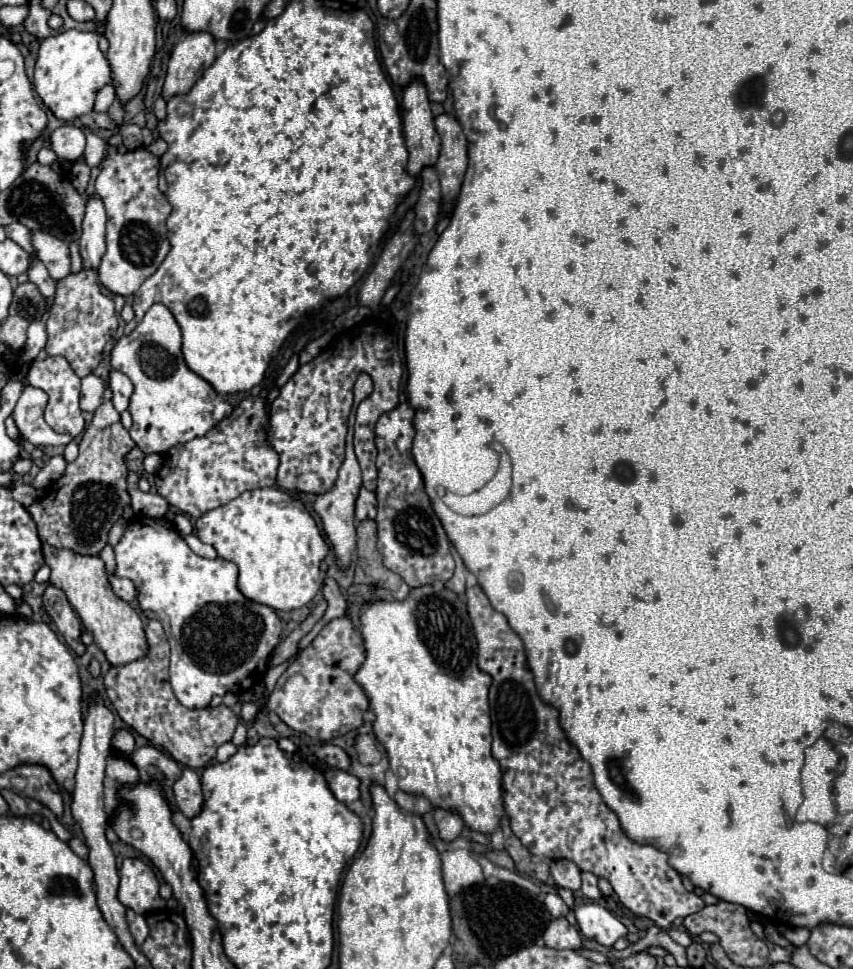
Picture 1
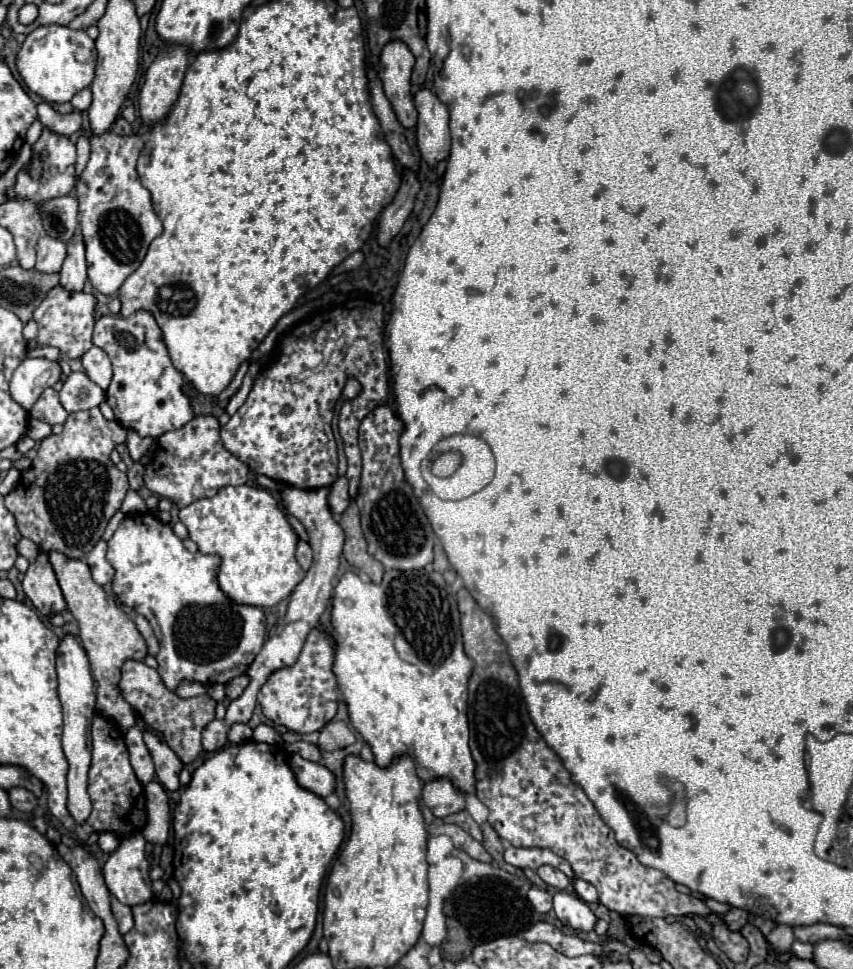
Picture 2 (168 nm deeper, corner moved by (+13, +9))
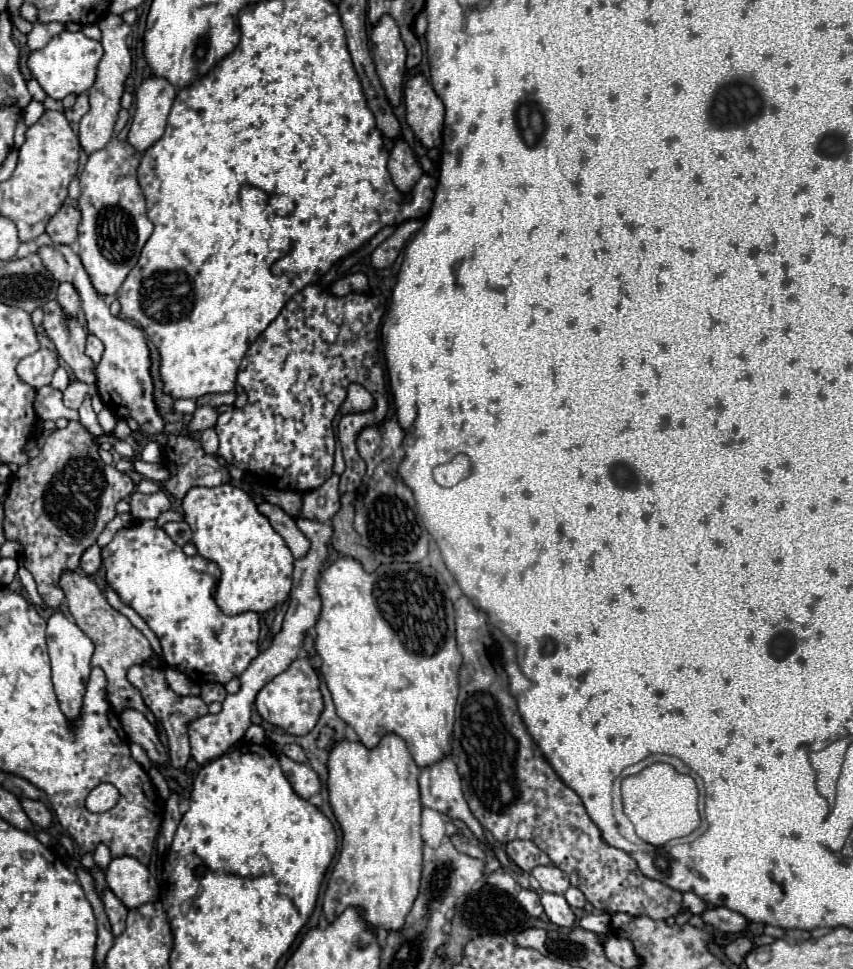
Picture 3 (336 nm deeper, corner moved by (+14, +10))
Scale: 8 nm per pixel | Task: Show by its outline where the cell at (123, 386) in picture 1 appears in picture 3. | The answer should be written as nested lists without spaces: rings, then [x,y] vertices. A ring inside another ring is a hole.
[[[89,334],[87,336],[87,350],[85,350],[85,354],[89,354],[89,358],[93,358],[93,362],[97,364],[101,360],[101,354],[103,354],[103,342],[97,336]]]

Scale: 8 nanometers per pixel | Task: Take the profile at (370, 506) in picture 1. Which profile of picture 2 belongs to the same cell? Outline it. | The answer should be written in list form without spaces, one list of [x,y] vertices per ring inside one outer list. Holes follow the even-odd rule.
[[[338,477],[338,481],[332,483],[332,491],[330,491],[330,509],[332,509],[334,517],[338,519],[346,511],[348,505],[350,505],[348,479],[346,477]]]

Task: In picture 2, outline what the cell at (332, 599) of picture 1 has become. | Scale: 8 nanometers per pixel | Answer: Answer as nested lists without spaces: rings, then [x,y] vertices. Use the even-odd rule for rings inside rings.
[[[304,541],[298,543],[296,559],[298,559],[298,563],[300,563],[300,567],[302,567],[304,571],[308,571],[308,569],[312,567],[312,549],[310,549],[308,543],[304,543]]]

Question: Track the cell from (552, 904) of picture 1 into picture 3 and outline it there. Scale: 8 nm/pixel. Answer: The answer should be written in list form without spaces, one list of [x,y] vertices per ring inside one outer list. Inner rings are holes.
[[[521,890],[519,896],[517,896],[521,908],[523,908],[529,916],[535,916],[535,918],[539,918],[539,916],[543,914],[541,904],[537,902],[537,898],[539,898],[539,896],[537,896],[533,890]]]

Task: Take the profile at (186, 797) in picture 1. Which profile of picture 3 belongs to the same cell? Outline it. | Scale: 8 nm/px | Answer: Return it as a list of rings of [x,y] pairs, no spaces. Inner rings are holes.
[[[123,708],[119,712],[119,720],[121,720],[121,726],[129,738],[129,742],[135,742],[135,744],[141,744],[151,762],[157,764],[157,766],[165,766],[169,762],[169,756],[155,732],[155,728],[149,724],[149,720],[137,712],[135,708]]]

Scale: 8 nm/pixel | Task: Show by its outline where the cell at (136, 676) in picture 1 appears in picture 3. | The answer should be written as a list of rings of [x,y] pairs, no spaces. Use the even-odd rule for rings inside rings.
[[[141,664],[141,666],[133,666],[133,668],[129,668],[127,680],[141,692],[141,696],[143,696],[147,708],[157,716],[161,728],[167,732],[171,764],[173,764],[175,768],[183,768],[183,766],[187,764],[189,756],[191,756],[191,746],[189,746],[187,726],[189,726],[193,720],[197,720],[197,718],[209,714],[207,704],[205,704],[199,696],[179,696],[179,694],[175,694],[175,692],[169,688],[163,670],[159,670],[159,668],[151,668],[149,664]]]

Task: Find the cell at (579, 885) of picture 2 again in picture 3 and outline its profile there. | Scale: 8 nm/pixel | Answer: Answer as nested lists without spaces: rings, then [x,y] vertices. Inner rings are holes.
[[[569,888],[567,892],[565,892],[565,900],[567,900],[567,904],[571,906],[571,908],[577,908],[577,910],[581,910],[583,906],[585,906],[585,896],[581,894],[581,890],[577,890],[577,888]]]

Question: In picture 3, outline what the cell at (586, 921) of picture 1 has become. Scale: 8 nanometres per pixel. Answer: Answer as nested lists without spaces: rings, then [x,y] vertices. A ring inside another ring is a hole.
[[[541,894],[539,900],[541,900],[541,906],[543,906],[547,918],[553,924],[563,926],[563,928],[573,928],[575,926],[573,910],[569,908],[569,904],[565,902],[563,896],[557,896],[557,894]]]

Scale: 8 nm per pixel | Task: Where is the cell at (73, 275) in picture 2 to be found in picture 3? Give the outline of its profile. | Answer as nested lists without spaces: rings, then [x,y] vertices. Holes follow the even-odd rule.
[[[65,282],[65,284],[59,286],[59,290],[57,290],[57,302],[63,308],[63,312],[65,312],[67,318],[75,318],[77,316],[79,306],[81,306],[81,300],[79,300],[79,294],[73,288],[73,284],[67,284]]]

